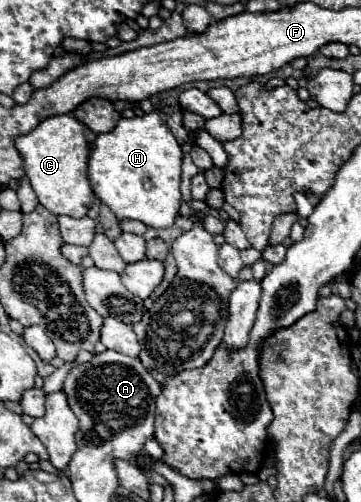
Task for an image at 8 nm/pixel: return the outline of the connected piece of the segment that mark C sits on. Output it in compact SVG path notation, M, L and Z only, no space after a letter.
M54 115L40 121L30 133L16 139L16 149L24 159L24 169L28 183L32 185L40 205L44 205L54 215L84 217L88 207L96 201L94 191L88 183L88 143L84 135L84 125L66 115Z

